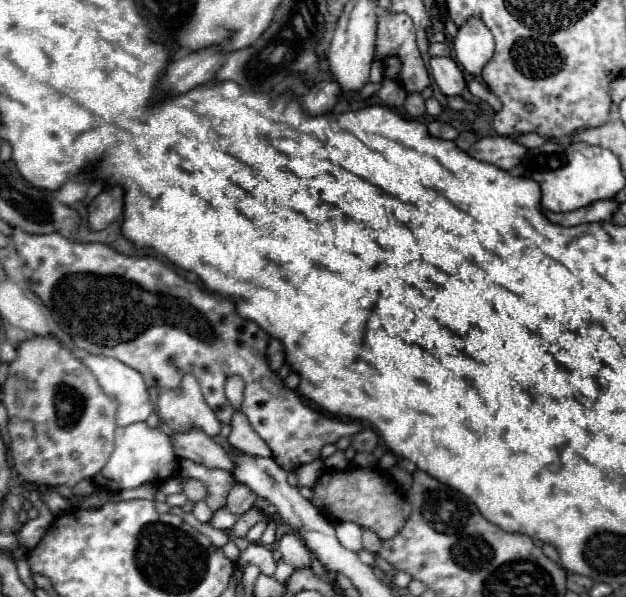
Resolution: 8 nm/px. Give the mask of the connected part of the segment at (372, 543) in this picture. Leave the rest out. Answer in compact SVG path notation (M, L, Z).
M364 529L362 531L362 541L364 541L364 549L368 549L370 553L378 553L380 551L380 537L374 533L374 531L368 531Z

